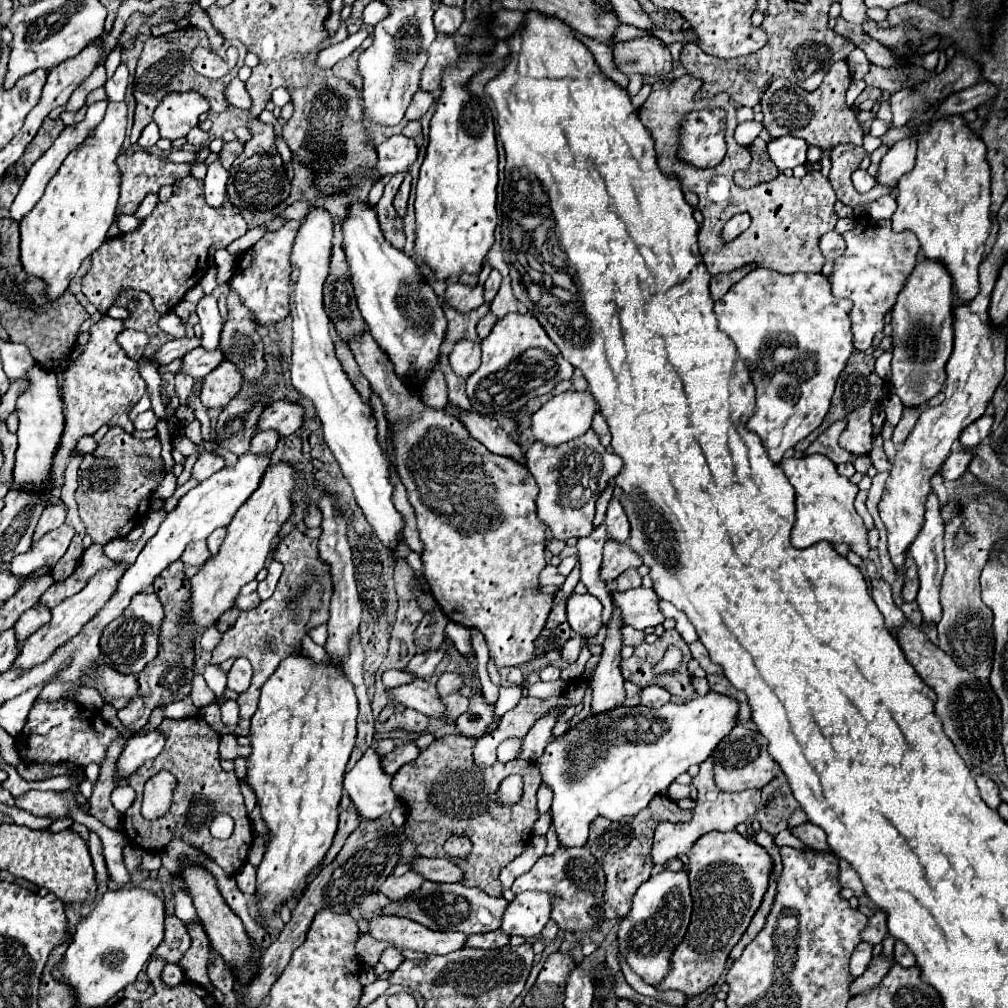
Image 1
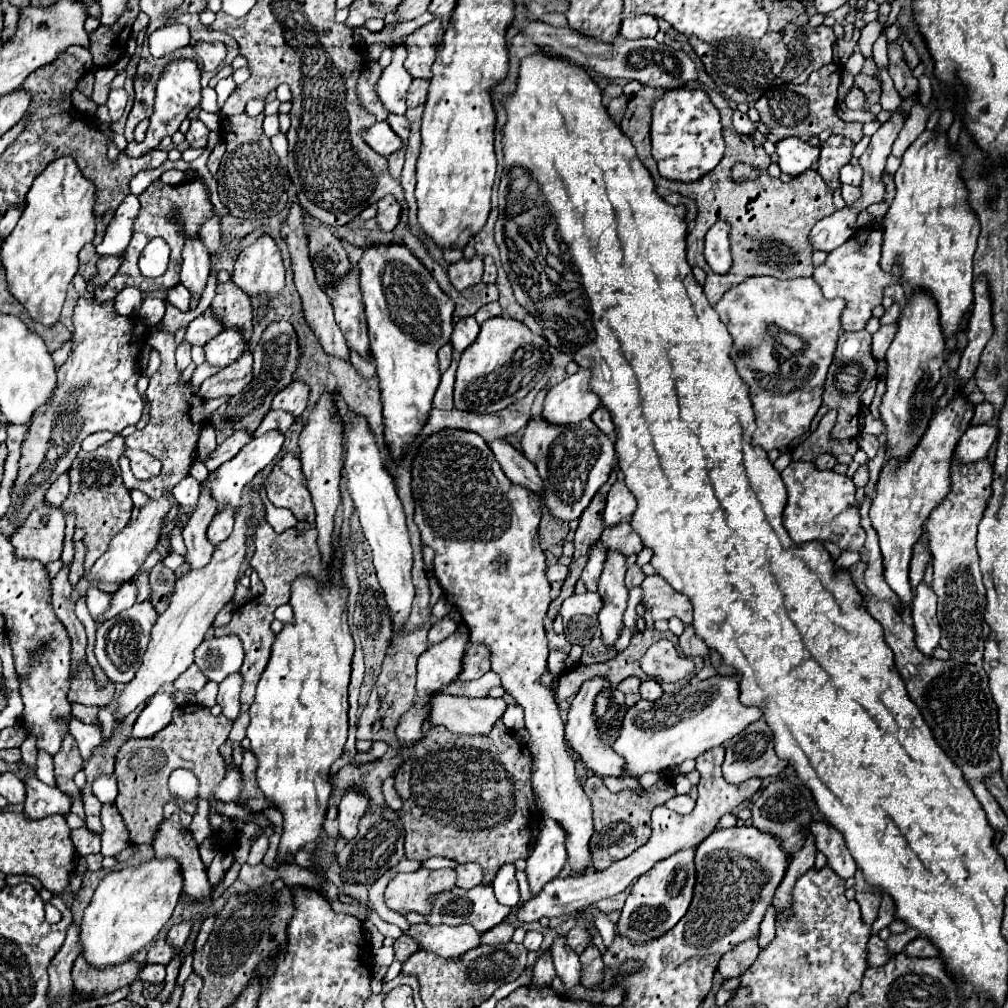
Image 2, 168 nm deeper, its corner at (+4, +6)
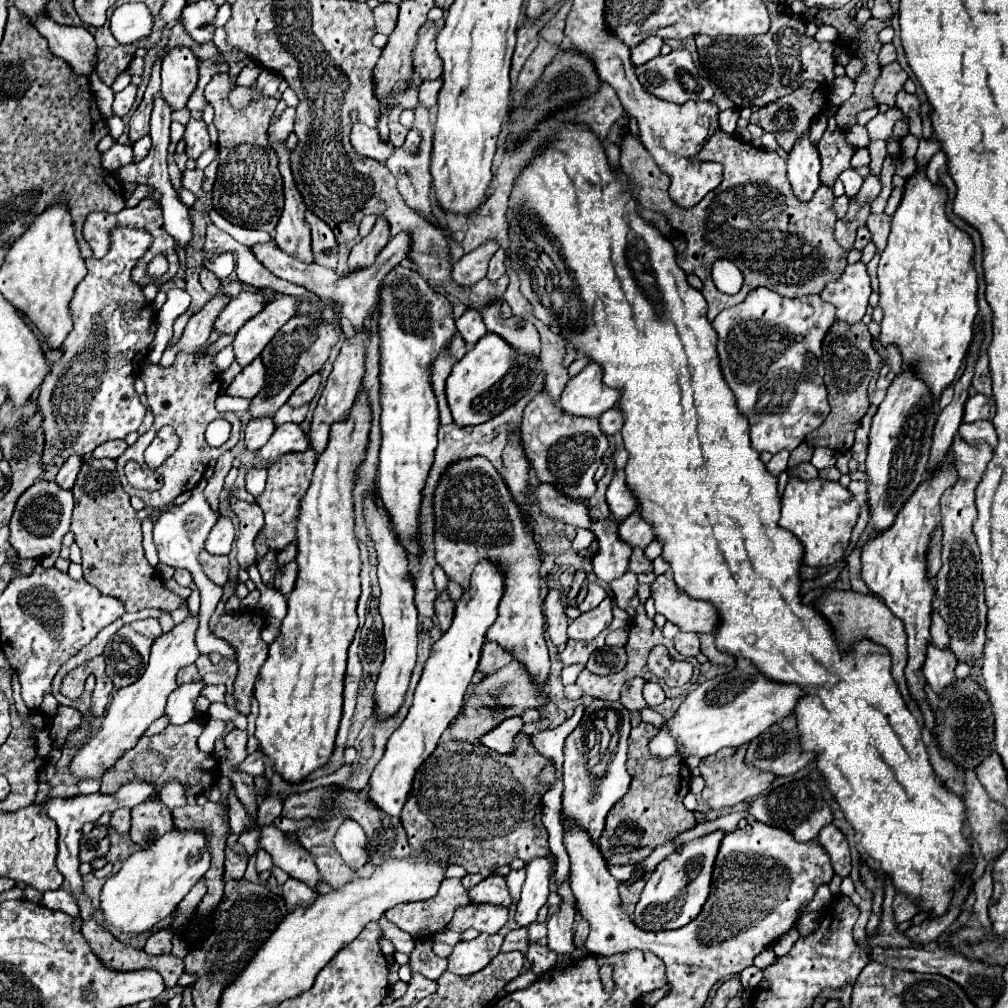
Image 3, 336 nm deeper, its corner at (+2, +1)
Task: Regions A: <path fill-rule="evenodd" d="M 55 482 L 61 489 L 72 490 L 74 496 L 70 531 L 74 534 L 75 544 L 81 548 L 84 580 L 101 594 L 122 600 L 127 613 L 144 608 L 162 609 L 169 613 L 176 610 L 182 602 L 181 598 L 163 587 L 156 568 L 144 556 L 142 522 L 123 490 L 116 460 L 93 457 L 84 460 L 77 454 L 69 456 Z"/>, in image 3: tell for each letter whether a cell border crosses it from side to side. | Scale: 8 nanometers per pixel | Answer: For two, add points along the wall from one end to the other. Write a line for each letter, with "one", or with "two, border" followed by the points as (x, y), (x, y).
A: two, border (83, 459), (74, 479), (72, 489)

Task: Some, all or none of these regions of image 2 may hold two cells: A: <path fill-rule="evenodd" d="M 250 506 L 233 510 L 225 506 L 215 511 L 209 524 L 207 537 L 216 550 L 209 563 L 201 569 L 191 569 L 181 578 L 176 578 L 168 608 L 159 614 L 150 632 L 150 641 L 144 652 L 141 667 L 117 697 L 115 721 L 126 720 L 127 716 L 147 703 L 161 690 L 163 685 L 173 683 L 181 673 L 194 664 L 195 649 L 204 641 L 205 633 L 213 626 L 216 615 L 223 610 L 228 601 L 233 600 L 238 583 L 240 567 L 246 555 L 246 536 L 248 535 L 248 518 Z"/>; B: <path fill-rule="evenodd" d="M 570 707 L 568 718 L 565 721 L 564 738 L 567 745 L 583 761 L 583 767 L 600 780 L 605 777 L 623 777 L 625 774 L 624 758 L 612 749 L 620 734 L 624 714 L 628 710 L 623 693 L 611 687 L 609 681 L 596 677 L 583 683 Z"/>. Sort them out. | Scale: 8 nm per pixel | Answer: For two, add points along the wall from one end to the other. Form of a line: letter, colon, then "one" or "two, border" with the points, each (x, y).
A: two, border (236, 510), (230, 534), (215, 545)
B: one

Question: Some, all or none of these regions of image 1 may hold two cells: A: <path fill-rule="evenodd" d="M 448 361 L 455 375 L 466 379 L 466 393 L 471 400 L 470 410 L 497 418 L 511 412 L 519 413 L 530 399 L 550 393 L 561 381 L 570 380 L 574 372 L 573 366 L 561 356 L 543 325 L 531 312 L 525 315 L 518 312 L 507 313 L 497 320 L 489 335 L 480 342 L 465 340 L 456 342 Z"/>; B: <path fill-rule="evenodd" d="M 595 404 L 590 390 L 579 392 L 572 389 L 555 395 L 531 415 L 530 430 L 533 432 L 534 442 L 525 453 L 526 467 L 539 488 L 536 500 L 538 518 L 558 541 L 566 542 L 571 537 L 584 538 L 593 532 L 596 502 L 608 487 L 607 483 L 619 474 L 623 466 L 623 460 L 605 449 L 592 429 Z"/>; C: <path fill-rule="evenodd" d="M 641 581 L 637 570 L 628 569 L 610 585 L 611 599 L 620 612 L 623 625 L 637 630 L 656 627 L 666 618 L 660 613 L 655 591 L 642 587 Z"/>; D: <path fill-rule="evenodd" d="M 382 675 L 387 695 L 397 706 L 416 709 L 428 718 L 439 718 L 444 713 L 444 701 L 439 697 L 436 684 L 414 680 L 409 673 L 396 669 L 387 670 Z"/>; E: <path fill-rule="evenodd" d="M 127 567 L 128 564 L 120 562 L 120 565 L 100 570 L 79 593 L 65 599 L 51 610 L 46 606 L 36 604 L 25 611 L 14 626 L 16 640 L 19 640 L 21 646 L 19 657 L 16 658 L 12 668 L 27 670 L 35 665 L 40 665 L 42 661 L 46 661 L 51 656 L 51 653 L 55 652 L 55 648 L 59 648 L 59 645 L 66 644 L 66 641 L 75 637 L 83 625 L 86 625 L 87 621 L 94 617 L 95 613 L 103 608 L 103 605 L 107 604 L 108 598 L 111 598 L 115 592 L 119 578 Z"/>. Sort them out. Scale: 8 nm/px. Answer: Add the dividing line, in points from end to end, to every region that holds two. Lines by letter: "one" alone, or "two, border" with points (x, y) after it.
A: two, border (480, 342), (481, 356), (479, 366), (465, 378)
B: two, border (591, 428), (583, 434), (555, 446), (544, 444), (536, 439), (534, 440)
C: two, border (640, 586), (631, 587), (626, 590), (611, 589)
D: two, border (413, 679), (411, 682), (387, 688)
E: two, border (50, 610), (48, 621), (35, 630), (21, 645)

